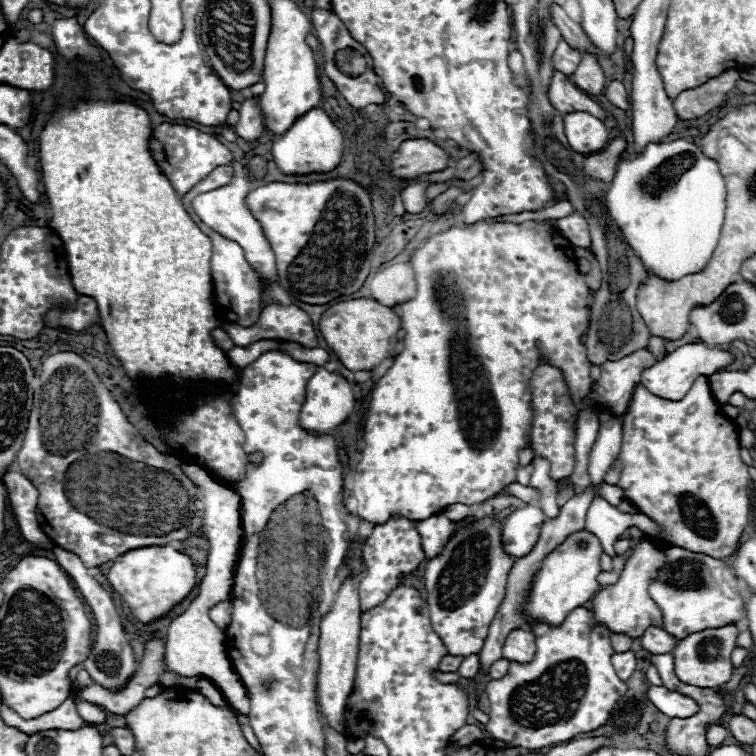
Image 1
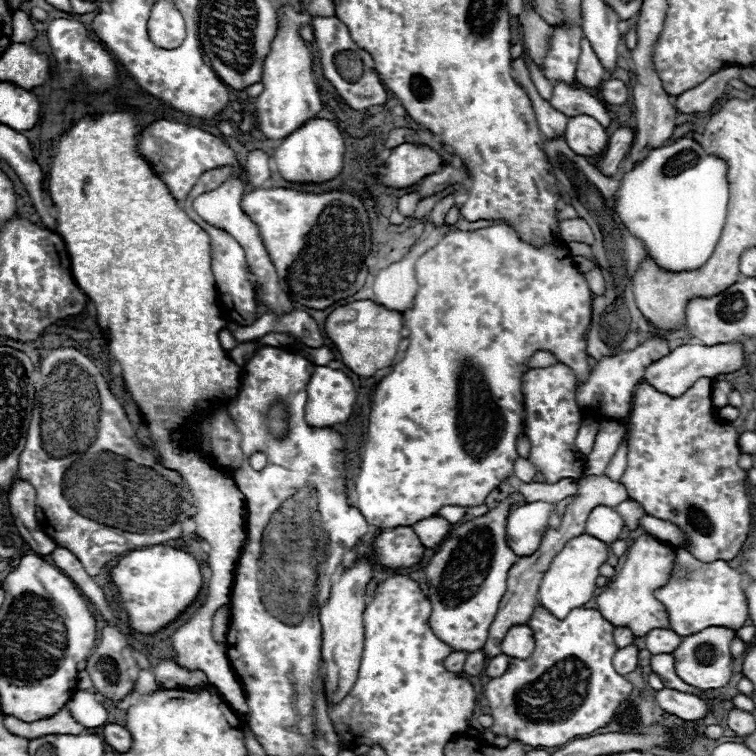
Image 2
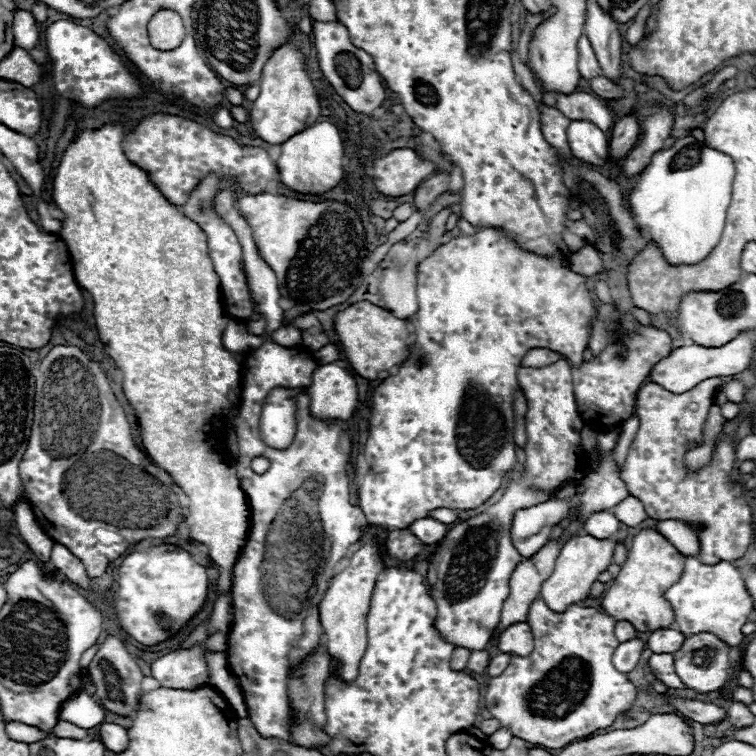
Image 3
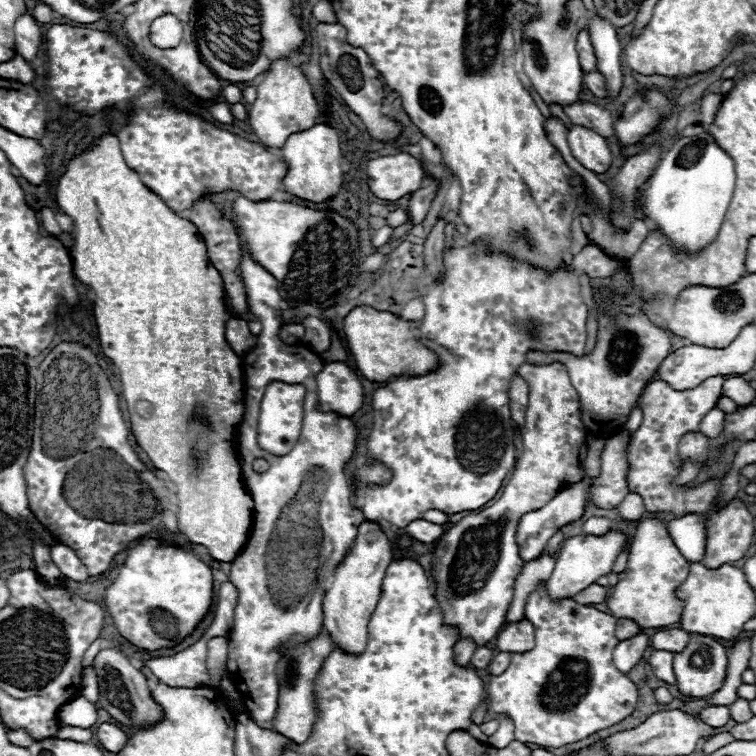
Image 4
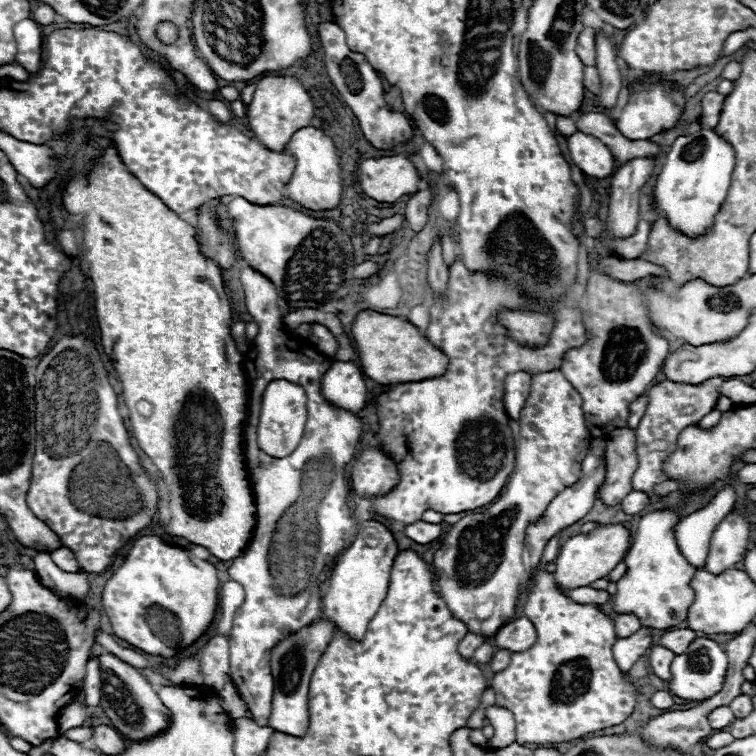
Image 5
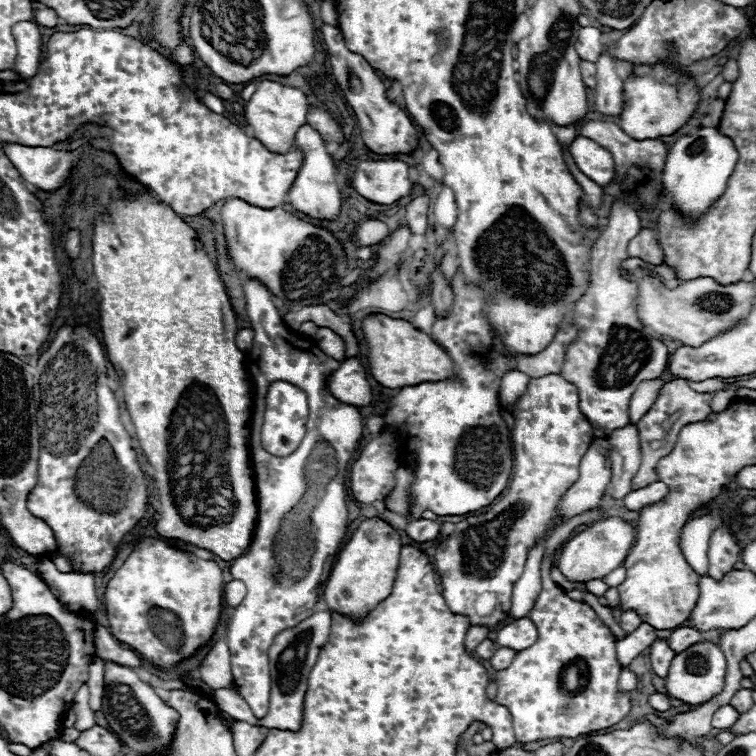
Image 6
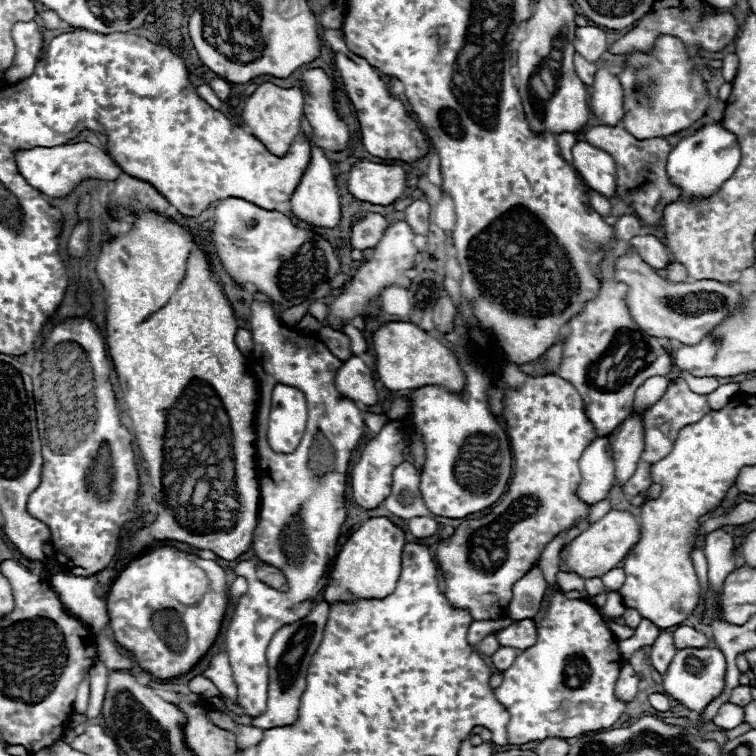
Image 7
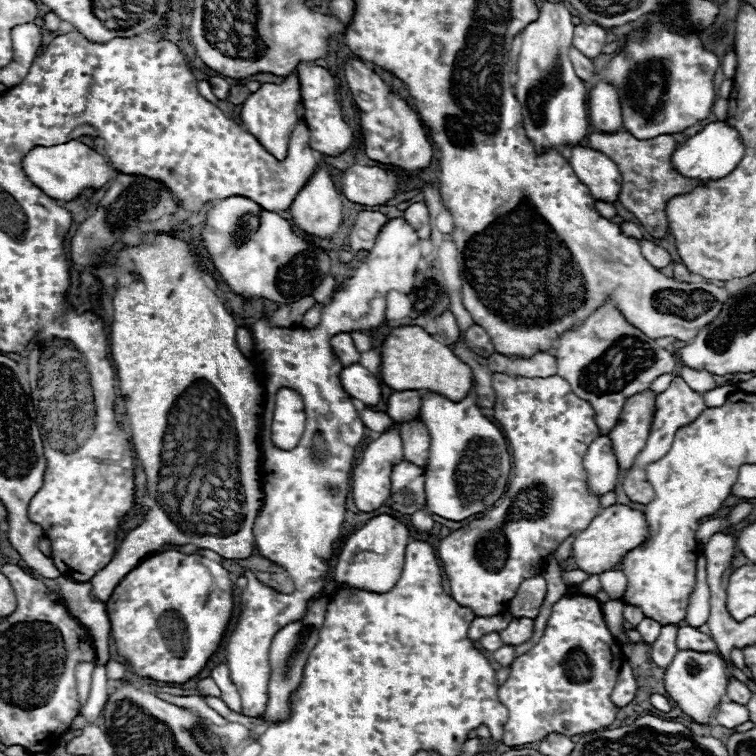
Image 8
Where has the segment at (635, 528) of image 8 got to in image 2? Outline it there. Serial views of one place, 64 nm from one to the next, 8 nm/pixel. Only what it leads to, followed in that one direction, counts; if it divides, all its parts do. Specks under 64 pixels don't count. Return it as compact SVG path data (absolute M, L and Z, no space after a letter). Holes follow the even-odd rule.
M580 534L568 540L568 544L552 558L552 564L540 582L538 604L552 612L552 616L556 616L558 620L564 620L564 616L572 608L580 608L594 596L596 578L600 576L600 566L606 562L606 558L608 558L606 544L590 534Z

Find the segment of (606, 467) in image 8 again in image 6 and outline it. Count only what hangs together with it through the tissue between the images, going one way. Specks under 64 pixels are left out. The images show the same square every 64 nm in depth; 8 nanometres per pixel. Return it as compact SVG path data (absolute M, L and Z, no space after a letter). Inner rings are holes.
M596 438L580 462L580 478L568 488L558 504L558 512L564 522L578 514L584 514L600 504L600 498L610 484L610 462L608 462L608 442Z

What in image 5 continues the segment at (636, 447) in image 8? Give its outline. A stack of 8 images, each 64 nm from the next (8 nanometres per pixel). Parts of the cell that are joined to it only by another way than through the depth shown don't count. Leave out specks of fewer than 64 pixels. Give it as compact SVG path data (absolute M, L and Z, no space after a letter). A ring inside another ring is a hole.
M616 428L606 440L606 480L598 488L596 498L606 506L616 506L626 494L632 492L630 478L638 466L636 436L630 428Z

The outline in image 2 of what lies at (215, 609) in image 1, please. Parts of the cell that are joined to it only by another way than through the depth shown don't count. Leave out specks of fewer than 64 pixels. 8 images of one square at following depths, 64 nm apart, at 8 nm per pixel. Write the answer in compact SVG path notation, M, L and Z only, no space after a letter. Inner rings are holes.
M222 606L222 608L218 608L216 614L214 614L214 638L216 638L218 642L224 642L228 624L230 624L230 608L228 608L228 606Z

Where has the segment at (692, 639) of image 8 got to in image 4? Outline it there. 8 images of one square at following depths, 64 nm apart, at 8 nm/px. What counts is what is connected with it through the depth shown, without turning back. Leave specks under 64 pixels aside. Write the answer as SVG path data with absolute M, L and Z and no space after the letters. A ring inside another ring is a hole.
M664 628L664 630L658 630L650 640L652 640L650 646L654 650L660 648L666 652L682 652L690 640L690 634L678 628Z

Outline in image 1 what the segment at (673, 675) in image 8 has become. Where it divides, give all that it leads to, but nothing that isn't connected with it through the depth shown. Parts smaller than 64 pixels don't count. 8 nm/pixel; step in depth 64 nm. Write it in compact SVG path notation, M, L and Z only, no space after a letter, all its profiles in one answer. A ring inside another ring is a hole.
M726 624L720 628L706 628L702 632L694 632L694 634L686 636L684 640L680 640L676 644L676 648L672 650L676 676L684 684L698 686L698 688L716 688L716 686L726 684L734 670L732 662L730 662L730 654L736 648L736 634L738 634L736 626Z

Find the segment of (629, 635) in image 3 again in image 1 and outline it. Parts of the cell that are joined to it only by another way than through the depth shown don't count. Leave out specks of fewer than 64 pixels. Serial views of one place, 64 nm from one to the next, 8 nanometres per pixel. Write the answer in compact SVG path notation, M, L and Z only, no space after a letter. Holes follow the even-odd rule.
M612 634L610 640L612 640L614 652L628 652L628 650L630 650L632 638L628 638L628 636L624 636L624 634Z

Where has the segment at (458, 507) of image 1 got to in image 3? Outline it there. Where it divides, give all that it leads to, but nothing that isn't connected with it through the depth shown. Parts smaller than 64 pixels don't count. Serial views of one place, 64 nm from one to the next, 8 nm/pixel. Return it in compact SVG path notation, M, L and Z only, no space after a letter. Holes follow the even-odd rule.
M439 508L430 512L431 518L438 520L444 524L451 524L458 520L458 510L451 510L447 508Z

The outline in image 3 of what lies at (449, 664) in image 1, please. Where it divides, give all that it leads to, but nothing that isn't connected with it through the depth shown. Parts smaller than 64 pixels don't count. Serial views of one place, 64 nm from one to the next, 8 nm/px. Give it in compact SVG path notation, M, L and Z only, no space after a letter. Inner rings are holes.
M454 648L454 654L450 658L450 668L452 670L464 670L468 658L470 658L470 650L468 648Z

